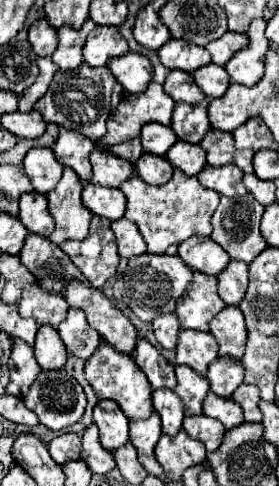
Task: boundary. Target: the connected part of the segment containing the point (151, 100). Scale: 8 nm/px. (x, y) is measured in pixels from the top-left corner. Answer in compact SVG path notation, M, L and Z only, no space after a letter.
M150 82L146 92L134 96L126 94L120 100L114 116L108 118L108 132L98 142L104 142L108 146L126 142L128 138L140 136L142 124L148 122L160 122L170 126L172 108L174 100L162 90L160 84Z

